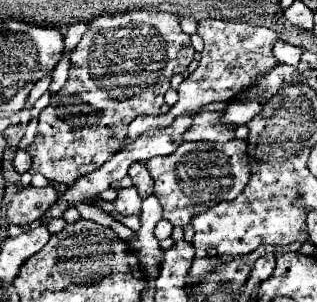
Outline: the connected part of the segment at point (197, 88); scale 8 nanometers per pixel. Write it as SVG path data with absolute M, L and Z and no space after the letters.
M202 19L202 21L198 21L198 35L204 39L202 59L200 59L198 69L180 83L178 103L174 107L170 107L170 111L166 115L136 117L128 129L126 145L132 139L140 137L140 133L144 133L144 129L148 129L148 127L168 125L176 117L180 117L184 113L196 113L198 109L202 109L208 103L228 101L228 99L236 97L236 93L250 89L252 85L256 85L256 81L262 75L266 75L272 67L278 65L278 59L272 53L272 47L278 41L278 35L268 27L254 27L254 25L246 25L246 23L232 23L232 21L218 21L218 19Z

